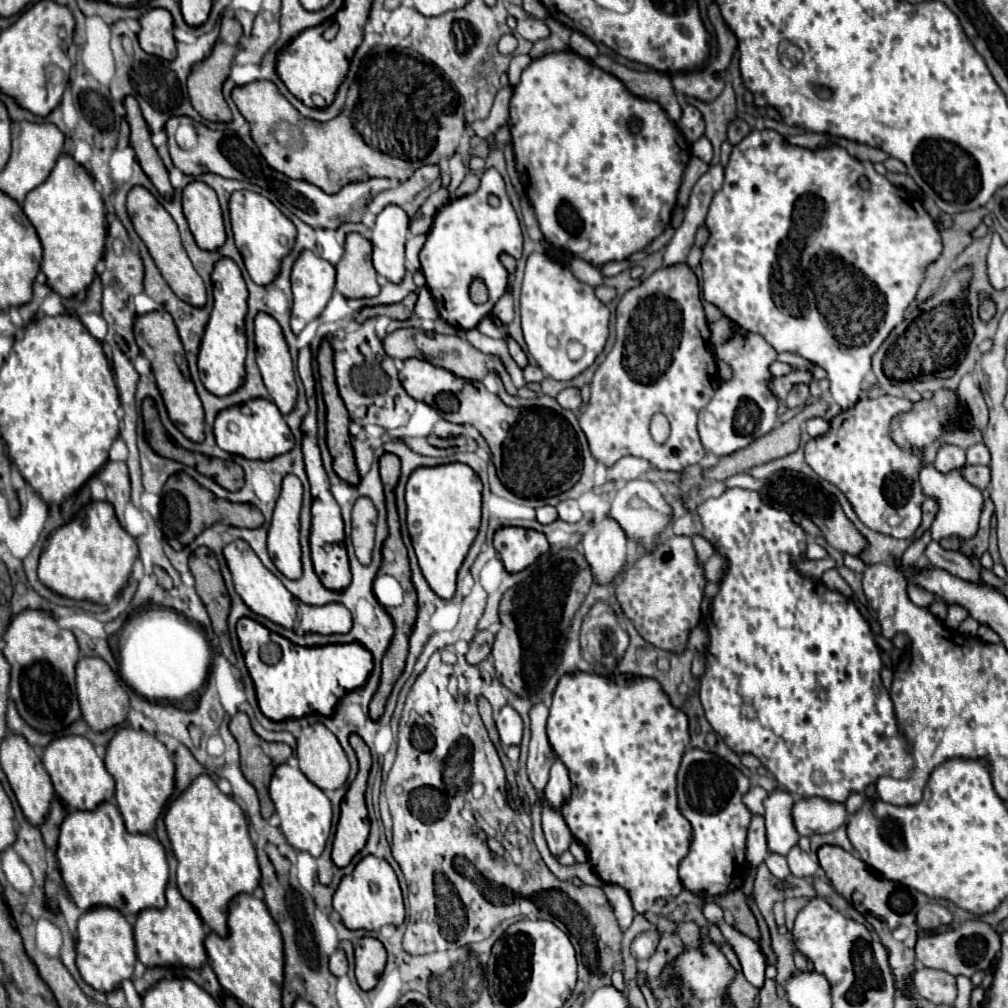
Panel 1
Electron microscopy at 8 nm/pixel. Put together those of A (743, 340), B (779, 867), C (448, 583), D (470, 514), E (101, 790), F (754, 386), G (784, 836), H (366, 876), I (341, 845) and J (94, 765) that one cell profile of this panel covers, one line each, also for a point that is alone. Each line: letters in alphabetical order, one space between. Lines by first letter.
A F
B
C D
E J
G
H
I

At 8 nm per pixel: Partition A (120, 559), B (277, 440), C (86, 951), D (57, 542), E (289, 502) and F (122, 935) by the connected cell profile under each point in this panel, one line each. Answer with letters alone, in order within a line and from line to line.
A D
B
C F
E

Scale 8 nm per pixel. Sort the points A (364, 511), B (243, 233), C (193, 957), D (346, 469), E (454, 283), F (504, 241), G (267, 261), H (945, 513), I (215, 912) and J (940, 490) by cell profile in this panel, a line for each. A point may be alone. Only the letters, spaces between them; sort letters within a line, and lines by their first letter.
A
B G
C
D
E F
H J
I

